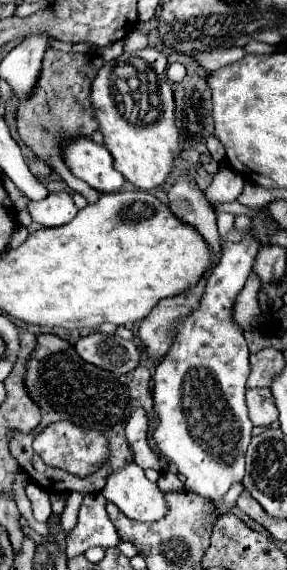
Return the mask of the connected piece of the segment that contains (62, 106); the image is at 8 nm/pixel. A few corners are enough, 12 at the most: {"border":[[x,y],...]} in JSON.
{"border":[[48,49],[18,133],[88,203],[100,193],[66,161],[70,139],[92,137],[96,53]]}

